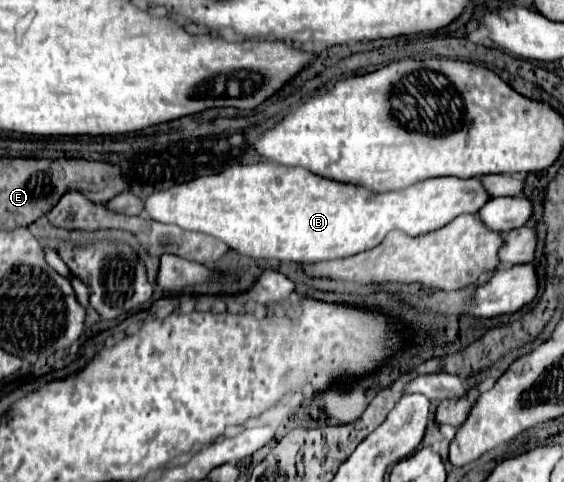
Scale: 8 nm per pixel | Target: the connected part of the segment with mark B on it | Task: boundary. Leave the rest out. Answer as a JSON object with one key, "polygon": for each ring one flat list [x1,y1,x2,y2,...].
{"polygon":[[259,161,253,165,231,165,221,173,197,177,187,183,173,185,165,191,157,191,143,201,143,217,159,223,173,223,185,231,211,235,245,257,317,263,369,251,377,247,379,241,383,241,383,237,393,229,399,229,411,237,441,229,457,215,477,213,477,209,481,209,487,199,489,197,483,193,483,187,477,179,433,177,405,189,371,193,367,189,337,185,333,181,313,177,313,173,307,173,305,169,285,169,283,165]]}

